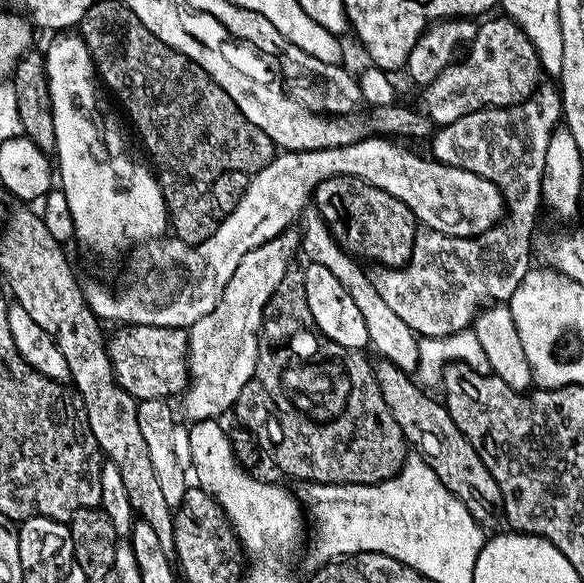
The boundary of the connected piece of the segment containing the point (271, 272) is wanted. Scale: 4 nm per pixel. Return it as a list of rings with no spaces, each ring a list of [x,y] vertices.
[[[288,227],[272,241],[253,247],[253,251],[237,263],[237,271],[233,271],[233,279],[229,279],[217,307],[213,307],[205,319],[197,319],[197,323],[190,326],[187,339],[189,380],[181,394],[183,413],[190,422],[216,420],[222,418],[226,409],[227,412],[234,410],[235,400],[261,365],[259,332],[263,329],[263,312],[271,296],[278,291],[291,265],[291,256],[295,249],[297,253],[300,245],[300,234]]]

